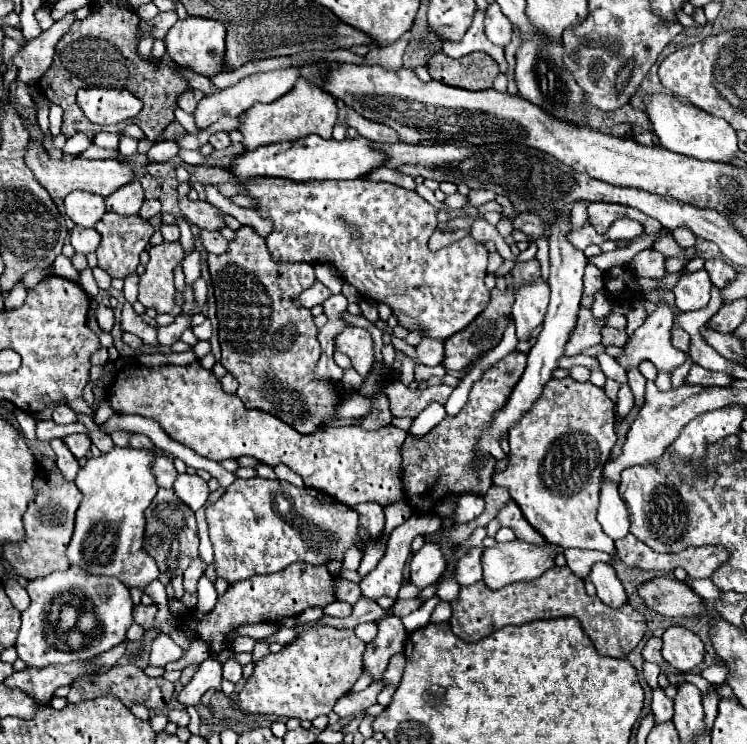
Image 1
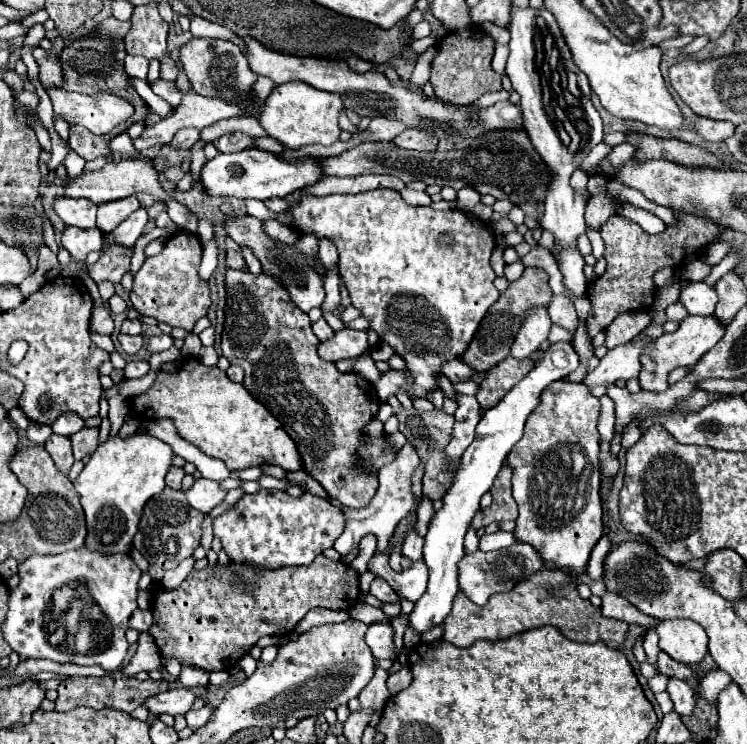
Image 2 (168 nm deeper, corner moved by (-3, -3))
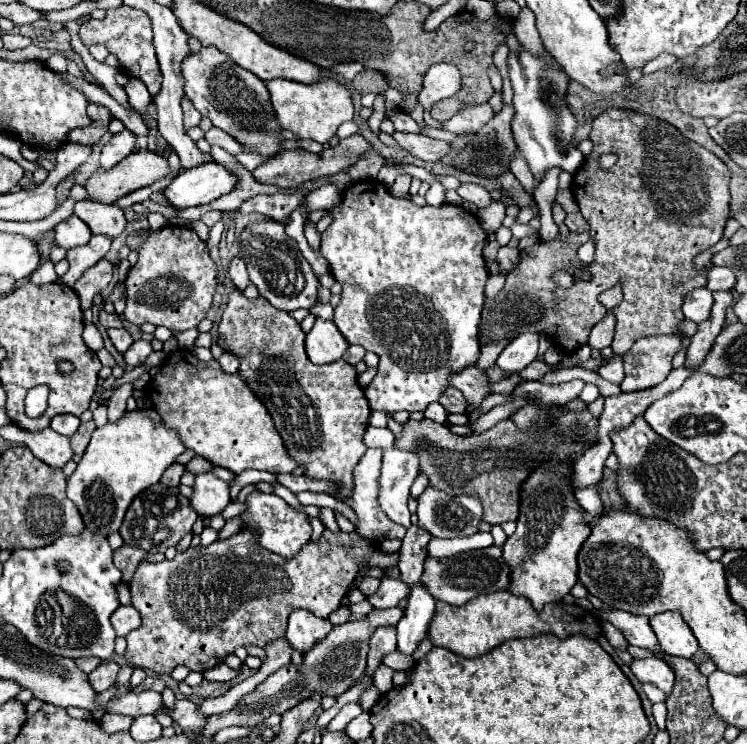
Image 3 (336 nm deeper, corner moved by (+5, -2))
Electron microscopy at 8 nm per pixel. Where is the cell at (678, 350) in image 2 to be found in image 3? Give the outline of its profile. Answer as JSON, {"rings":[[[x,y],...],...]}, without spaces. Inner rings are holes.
{"rings":[[[682,334],[666,336],[644,336],[624,354],[626,378],[622,392],[646,390],[660,384],[670,374],[670,360],[682,350]]]}

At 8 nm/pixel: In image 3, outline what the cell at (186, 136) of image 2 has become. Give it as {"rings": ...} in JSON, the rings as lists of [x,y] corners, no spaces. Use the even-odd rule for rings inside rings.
{"rings":[[[188,98],[182,100],[182,110],[184,110],[184,130],[190,130],[194,126],[200,124],[200,112],[192,106],[192,102]]]}

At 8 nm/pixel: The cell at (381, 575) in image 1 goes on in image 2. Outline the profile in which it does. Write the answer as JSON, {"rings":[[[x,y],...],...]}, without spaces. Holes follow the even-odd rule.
{"rings":[[[376,577],[376,579],[372,581],[370,593],[372,593],[374,597],[378,597],[380,601],[384,601],[384,603],[400,603],[400,599],[398,599],[398,595],[394,593],[394,589],[392,589],[384,579],[380,579],[380,577]]]}

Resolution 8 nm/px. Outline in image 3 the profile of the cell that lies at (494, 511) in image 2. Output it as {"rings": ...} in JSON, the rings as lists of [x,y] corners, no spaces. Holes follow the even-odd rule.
{"rings":[[[584,410],[564,412],[548,430],[520,432],[508,418],[478,436],[456,436],[446,424],[424,418],[402,424],[402,434],[396,438],[394,446],[420,456],[420,472],[428,478],[432,488],[444,488],[450,496],[476,496],[484,508],[482,520],[490,524],[502,524],[506,520],[516,520],[520,484],[528,478],[528,472],[532,472],[552,454],[556,454],[560,460],[576,460],[580,452],[594,442],[596,422],[598,420]]]}

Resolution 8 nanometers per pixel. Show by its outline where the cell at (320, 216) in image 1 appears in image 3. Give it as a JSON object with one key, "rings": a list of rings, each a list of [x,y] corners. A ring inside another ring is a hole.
{"rings":[[[364,180],[364,182],[354,182],[348,190],[346,196],[342,198],[340,204],[336,204],[332,210],[332,224],[321,234],[320,252],[330,264],[330,272],[342,286],[342,300],[338,308],[334,310],[334,324],[338,330],[344,334],[344,338],[350,344],[360,344],[366,350],[372,350],[380,356],[378,364],[378,374],[374,380],[366,386],[366,398],[370,402],[372,410],[384,410],[384,412],[398,412],[398,410],[426,410],[430,402],[436,402],[440,394],[448,388],[448,376],[452,372],[458,372],[460,368],[472,366],[474,360],[478,358],[480,346],[478,346],[478,322],[480,322],[480,310],[484,306],[484,286],[488,278],[486,262],[482,256],[482,248],[486,244],[486,232],[480,226],[478,218],[470,212],[466,212],[462,206],[454,204],[444,204],[444,206],[416,206],[410,200],[404,198],[394,198],[388,188],[376,180]]]}

